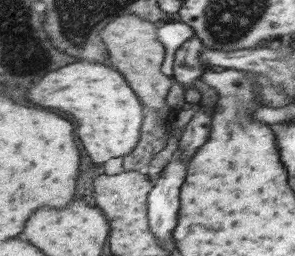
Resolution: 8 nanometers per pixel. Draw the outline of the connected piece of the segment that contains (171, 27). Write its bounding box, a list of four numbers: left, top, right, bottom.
[158,21,194,77]

